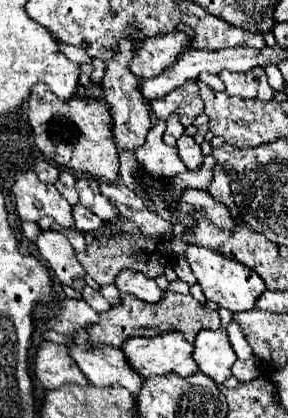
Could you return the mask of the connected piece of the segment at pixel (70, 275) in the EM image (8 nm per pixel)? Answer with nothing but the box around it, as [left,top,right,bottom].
[35,230,87,288]

